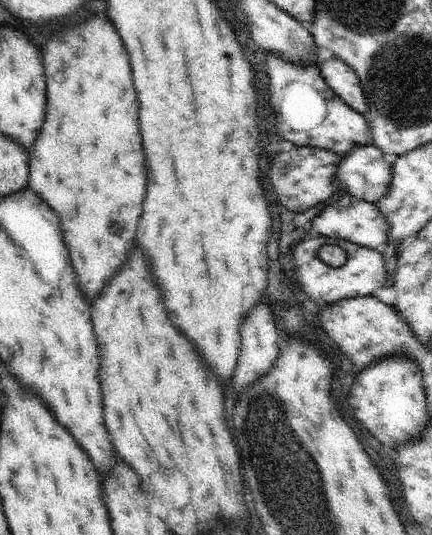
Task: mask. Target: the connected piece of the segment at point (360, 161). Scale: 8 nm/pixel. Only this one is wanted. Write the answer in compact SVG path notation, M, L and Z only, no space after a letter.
M370 144L366 147L357 148L354 152L342 157L343 161L337 168L337 180L340 187L345 188L348 195L354 195L356 198L369 203L377 203L388 192L392 180L392 164L384 160L383 153L378 147Z

